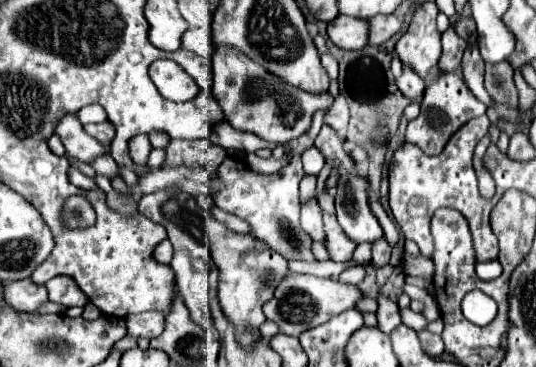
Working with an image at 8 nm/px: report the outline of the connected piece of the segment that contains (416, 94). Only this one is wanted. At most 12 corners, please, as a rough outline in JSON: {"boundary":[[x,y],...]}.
{"boundary":[[404,66],[396,80],[402,94],[412,102],[420,102],[424,94],[424,80]]}

